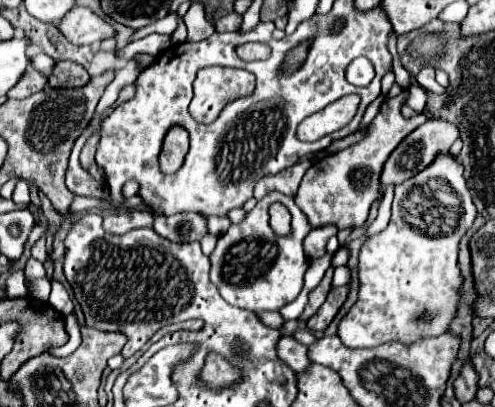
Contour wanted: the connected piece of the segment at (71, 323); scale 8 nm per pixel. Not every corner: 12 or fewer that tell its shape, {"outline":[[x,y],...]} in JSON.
{"outline":[[74,314],[64,317],[68,344],[48,350],[54,356],[68,356],[80,346],[80,324]]}

